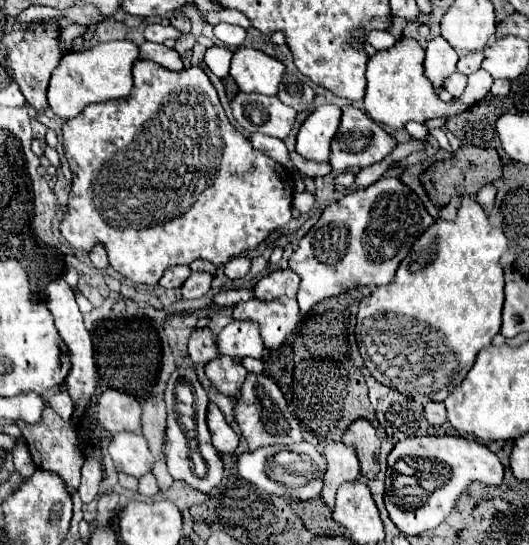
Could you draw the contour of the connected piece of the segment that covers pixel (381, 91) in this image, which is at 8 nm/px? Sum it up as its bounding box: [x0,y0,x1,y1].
[363,38,469,128]

